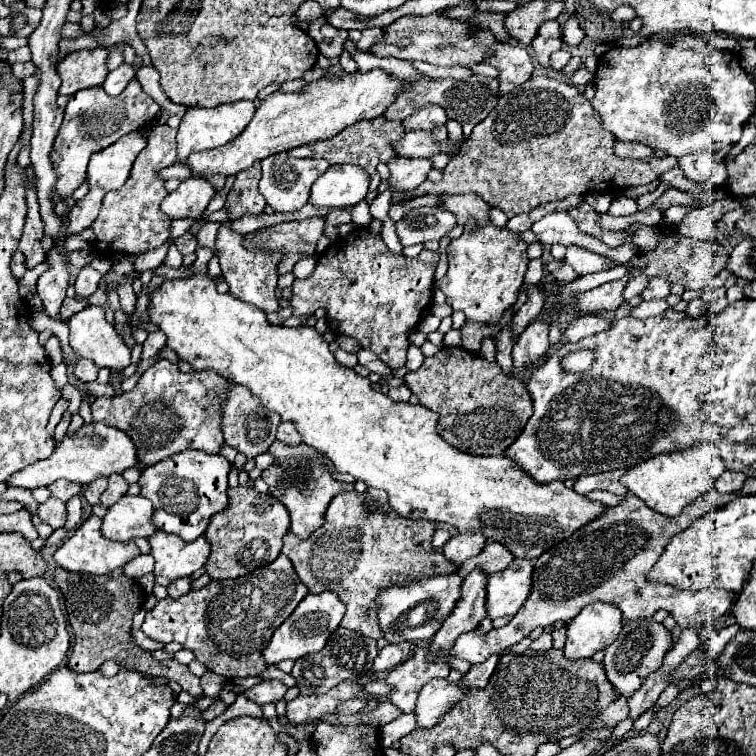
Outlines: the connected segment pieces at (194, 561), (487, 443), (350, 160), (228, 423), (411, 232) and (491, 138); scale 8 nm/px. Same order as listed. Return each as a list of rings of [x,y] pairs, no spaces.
[[[156,530],[154,536],[148,538],[148,542],[152,548],[150,554],[156,560],[154,574],[168,580],[192,576],[206,564],[206,558],[210,554],[210,544],[204,536],[196,538],[194,542],[186,542],[176,534]]]
[[[444,346],[438,354],[426,358],[422,366],[404,376],[406,386],[420,398],[420,404],[432,412],[438,412],[438,434],[460,452],[480,456],[502,456],[502,452],[516,440],[532,416],[532,400],[522,380],[502,372],[498,362],[488,362],[480,354],[466,352],[466,348]]]
[[[374,118],[374,120],[360,120],[358,124],[352,124],[346,128],[346,132],[340,132],[332,140],[318,140],[314,144],[294,148],[288,154],[292,158],[324,158],[330,164],[356,164],[364,168],[370,177],[369,190],[375,191],[381,183],[381,178],[376,170],[380,162],[388,164],[396,152],[394,152],[394,142],[398,142],[406,134],[402,122],[388,122],[384,118]]]
[[[228,384],[226,400],[222,402],[222,434],[228,446],[244,452],[248,458],[256,458],[258,454],[266,452],[268,446],[274,442],[278,424],[280,416],[276,412],[270,412],[268,408],[262,408],[260,400],[248,388]]]
[[[424,206],[408,212],[408,218],[396,222],[396,232],[402,246],[440,240],[456,226],[456,216],[440,206]]]
[[[532,76],[526,80],[522,86],[514,88],[508,92],[508,96],[500,96],[496,108],[476,124],[472,136],[460,146],[458,154],[450,158],[450,162],[444,168],[444,178],[440,182],[430,182],[420,184],[414,192],[392,192],[392,200],[400,200],[404,196],[422,196],[422,194],[468,194],[474,192],[484,202],[488,202],[494,208],[500,208],[508,218],[516,214],[528,214],[534,210],[538,204],[544,202],[554,202],[554,200],[566,200],[572,194],[586,196],[590,192],[602,192],[602,194],[612,194],[616,196],[618,192],[632,188],[632,186],[642,186],[658,180],[664,172],[672,170],[678,166],[676,158],[652,158],[648,162],[644,160],[624,160],[614,154],[614,134],[606,132],[602,128],[598,112],[592,108],[590,100],[578,92],[572,84],[546,78],[546,76]]]

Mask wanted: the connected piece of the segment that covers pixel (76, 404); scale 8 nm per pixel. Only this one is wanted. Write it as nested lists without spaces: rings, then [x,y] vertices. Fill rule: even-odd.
[[[70,376],[70,382],[64,386],[62,396],[70,402],[68,410],[70,410],[72,414],[78,414],[78,412],[80,412],[80,404],[82,404],[82,390],[78,388],[78,380],[74,380],[74,378]]]

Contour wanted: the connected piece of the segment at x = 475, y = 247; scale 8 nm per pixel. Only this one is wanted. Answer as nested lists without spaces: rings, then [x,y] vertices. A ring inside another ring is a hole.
[[[466,224],[464,234],[452,240],[448,272],[440,280],[440,290],[446,294],[446,302],[466,314],[468,320],[482,324],[498,324],[508,308],[518,300],[518,294],[524,286],[524,274],[528,268],[528,244],[520,240],[518,234],[508,228],[498,228],[486,224],[484,228],[474,228]]]

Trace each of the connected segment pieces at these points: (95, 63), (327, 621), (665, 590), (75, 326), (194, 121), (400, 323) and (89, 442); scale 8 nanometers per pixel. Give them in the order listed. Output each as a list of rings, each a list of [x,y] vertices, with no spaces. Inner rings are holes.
[[[98,46],[94,50],[76,50],[58,62],[58,74],[62,78],[60,94],[72,96],[78,90],[102,86],[106,70],[108,50]]]
[[[322,592],[322,594],[308,594],[298,606],[296,610],[282,622],[282,626],[278,626],[278,630],[274,632],[270,644],[264,648],[262,656],[268,664],[278,664],[286,658],[298,660],[310,652],[318,652],[324,648],[328,636],[340,626],[340,620],[344,616],[344,606],[338,600],[338,596],[334,592]]]
[[[710,488],[706,496],[698,496],[694,504],[688,504],[678,516],[670,518],[642,504],[638,496],[628,494],[622,504],[606,508],[598,520],[582,526],[578,532],[574,532],[574,536],[558,542],[534,562],[530,596],[504,628],[492,628],[484,636],[476,630],[466,632],[456,640],[452,654],[470,664],[484,662],[492,654],[504,654],[512,644],[522,642],[538,626],[546,628],[558,620],[570,622],[584,606],[594,602],[616,604],[622,610],[626,622],[636,618],[650,618],[656,610],[664,608],[676,618],[680,628],[694,624],[698,630],[702,630],[732,608],[734,594],[716,588],[678,590],[668,584],[652,584],[652,580],[648,580],[648,572],[678,532],[686,530],[694,520],[718,510],[718,506],[720,494],[716,488]]]
[[[88,306],[68,320],[70,346],[82,356],[94,360],[100,368],[122,370],[130,364],[130,348],[106,320],[102,306]]]
[[[240,100],[234,104],[220,104],[216,108],[188,108],[180,128],[178,128],[178,160],[186,160],[190,152],[200,152],[200,150],[210,150],[216,146],[222,146],[236,138],[238,134],[244,132],[248,122],[254,116],[254,102]]]
[[[366,226],[354,228],[348,236],[338,236],[332,242],[308,278],[294,280],[290,304],[298,316],[326,308],[334,334],[358,340],[362,348],[376,352],[386,366],[402,368],[410,346],[408,334],[420,324],[432,304],[438,260],[440,254],[428,250],[416,258],[394,254],[386,248],[380,234],[372,234]]]
[[[92,422],[92,424],[84,424],[74,436],[70,436],[70,438],[66,436],[64,442],[60,442],[56,446],[56,450],[52,452],[50,458],[38,460],[34,464],[22,468],[14,476],[10,476],[10,480],[6,480],[6,484],[34,490],[38,486],[48,486],[48,484],[56,482],[58,478],[64,478],[68,482],[86,486],[96,476],[122,474],[124,470],[132,468],[132,466],[138,466],[138,450],[134,448],[134,442],[130,442],[130,438],[118,428],[106,426],[102,422]]]

